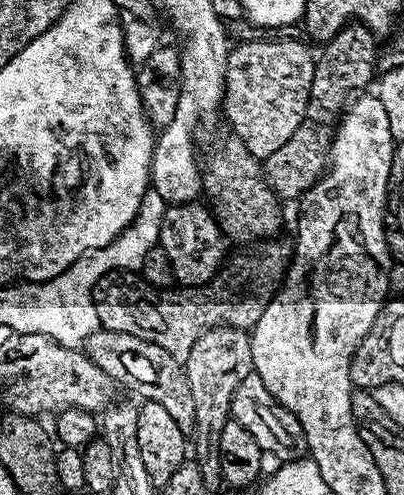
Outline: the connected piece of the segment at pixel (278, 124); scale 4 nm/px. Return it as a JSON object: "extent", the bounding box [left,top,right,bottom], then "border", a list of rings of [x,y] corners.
{"extent":[222,38,316,158],"border":[[[261,38],[240,42],[229,51],[224,83],[224,102],[222,113],[228,119],[230,132],[246,144],[250,154],[265,158],[274,154],[286,140],[294,134],[306,114],[307,100],[310,98],[311,82],[314,77],[316,61],[311,52],[300,40],[267,40]]]}

